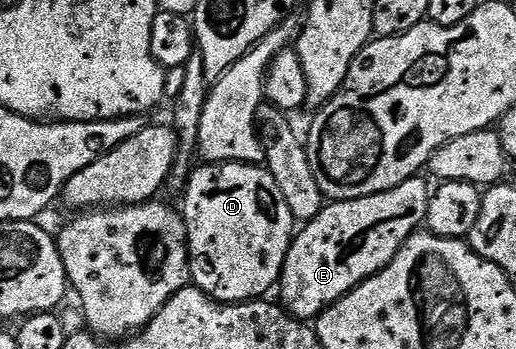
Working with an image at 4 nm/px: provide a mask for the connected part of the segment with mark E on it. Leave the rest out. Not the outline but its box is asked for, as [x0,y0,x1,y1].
[278,177,432,321]

